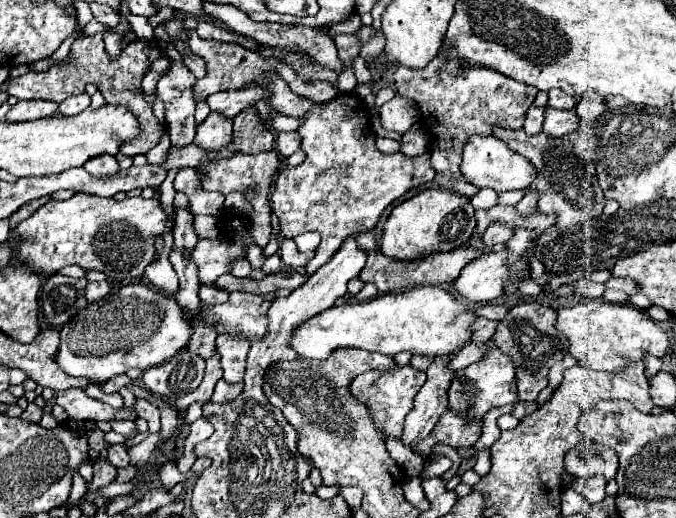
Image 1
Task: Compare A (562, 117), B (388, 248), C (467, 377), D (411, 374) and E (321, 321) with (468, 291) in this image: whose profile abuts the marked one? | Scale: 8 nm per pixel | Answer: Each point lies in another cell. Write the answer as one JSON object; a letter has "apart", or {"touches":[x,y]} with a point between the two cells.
{"A":"apart","B":"apart","C":"apart","D":"apart","E":{"touches":[466,303]}}

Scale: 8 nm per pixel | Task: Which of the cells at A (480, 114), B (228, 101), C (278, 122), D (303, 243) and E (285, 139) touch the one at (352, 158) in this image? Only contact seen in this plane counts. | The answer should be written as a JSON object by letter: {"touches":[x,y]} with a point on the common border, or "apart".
{"A":{"touches":[432,166]},"B":{"touches":[267,90]},"C":{"touches":[292,116]},"D":{"touches":[311,230]},"E":{"touches":[301,137]}}

